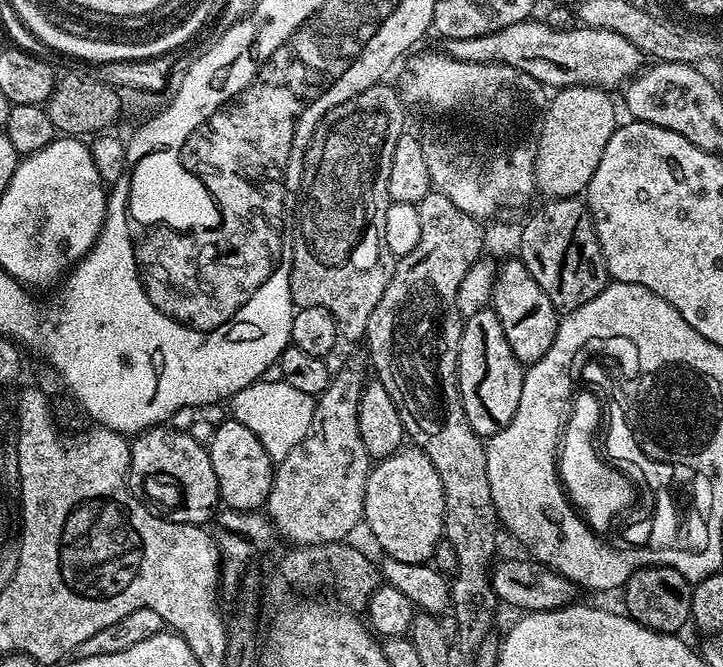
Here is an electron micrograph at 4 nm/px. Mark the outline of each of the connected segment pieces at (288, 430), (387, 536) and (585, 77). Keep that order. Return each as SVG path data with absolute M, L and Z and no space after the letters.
M281 380L266 381L256 381L232 396L230 414L233 419L242 422L248 430L255 434L272 460L278 462L290 454L294 446L306 436L306 431L310 428L310 419L313 418L315 397L305 394L302 390L297 390L294 386L289 386Z
M415 446L399 448L393 456L387 456L369 471L363 523L366 528L368 524L373 538L380 543L384 556L393 556L400 562L416 564L428 564L435 557L436 547L444 534L444 491L442 478L438 478L438 470L434 470L434 462L426 458L421 448Z
M540 18L514 22L514 26L506 26L502 30L494 30L494 34L482 34L478 38L444 40L442 48L449 56L462 62L509 64L510 67L524 73L529 80L535 80L537 85L549 84L552 90L571 88L572 85L590 85L594 88L612 90L612 87L619 87L630 80L642 66L642 53L626 38L610 29L574 26L570 30L550 30L550 26Z

